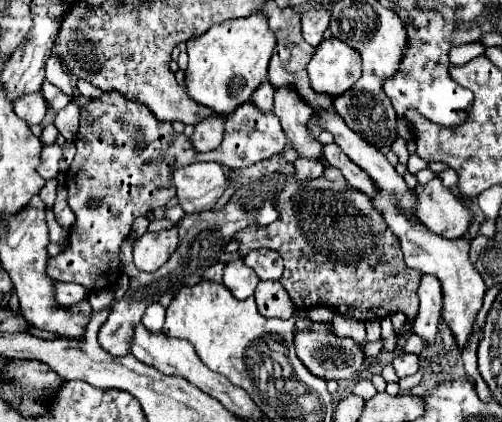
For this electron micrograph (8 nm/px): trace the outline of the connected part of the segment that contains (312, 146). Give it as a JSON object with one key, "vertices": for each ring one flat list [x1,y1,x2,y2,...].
{"vertices":[[292,87,276,89,274,113,280,119,292,147,300,151,302,157,320,157,322,145,306,131,306,123,312,119,312,109,308,109,308,103,304,103]]}

